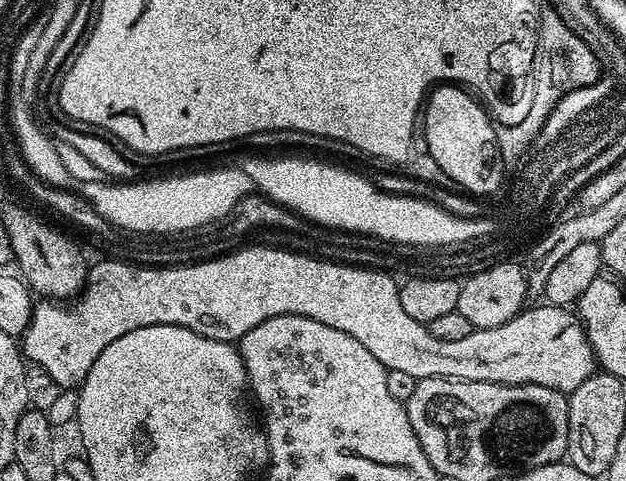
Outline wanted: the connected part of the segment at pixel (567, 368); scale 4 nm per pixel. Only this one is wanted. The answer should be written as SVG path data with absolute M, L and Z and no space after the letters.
M241 247L235 252L229 252L226 256L220 256L217 260L207 260L201 264L188 264L185 268L142 268L139 264L115 258L100 260L97 264L93 263L88 269L88 279L85 280L84 287L80 289L75 298L69 299L67 302L40 302L44 304L37 303L33 307L32 321L22 337L23 355L31 363L33 360L57 384L57 389L72 390L84 383L86 374L90 370L90 366L94 366L98 354L102 354L102 350L106 350L106 346L110 346L110 342L122 338L122 334L126 334L130 330L138 330L155 324L169 324L170 326L189 328L206 338L238 342L247 332L254 330L254 326L258 326L270 318L305 316L322 322L322 326L334 326L334 330L342 330L346 334L350 334L350 338L362 342L362 346L366 346L366 350L370 350L370 354L374 354L374 358L378 358L378 362L382 362L382 366L388 371L402 370L403 373L412 374L416 381L425 380L426 378L446 378L447 380L481 380L482 382L494 382L495 384L537 384L538 386L550 386L550 390L558 390L559 392L570 394L578 386L582 386L582 382L586 382L586 378L590 378L598 370L596 355L590 346L588 335L584 332L584 326L580 323L580 317L576 315L575 311L559 304L540 302L537 303L540 304L537 308L525 307L514 319L502 326L477 328L470 334L466 334L466 338L455 342L442 342L442 338L434 338L434 334L430 334L426 324L418 322L414 318L410 318L410 314L406 314L406 309L402 306L402 298L400 297L400 284L397 281L392 281L387 276L389 274L387 271L375 268L352 268L349 264L321 260L299 250L287 252L284 248L243 248Z

